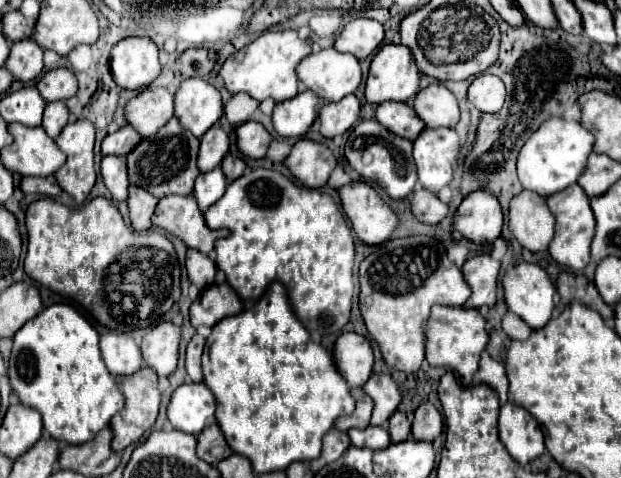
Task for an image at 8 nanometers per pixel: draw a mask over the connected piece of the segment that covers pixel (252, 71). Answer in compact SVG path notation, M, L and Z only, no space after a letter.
M269 30L253 40L249 46L241 48L237 54L225 60L221 68L221 78L225 80L225 88L231 94L247 92L255 100L273 98L275 102L289 100L299 92L297 64L311 54L311 40L303 40L297 30Z

